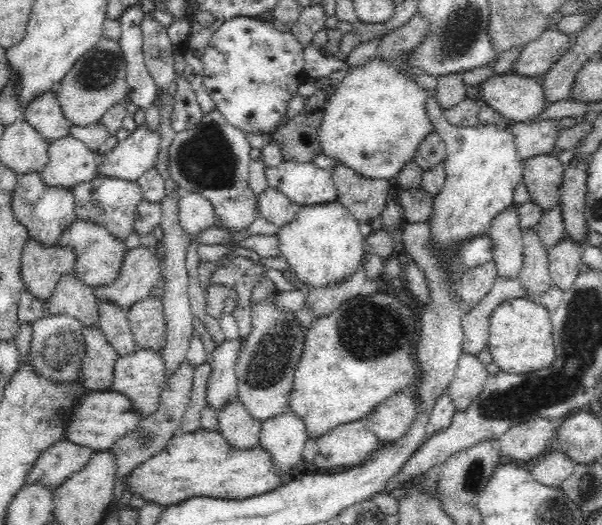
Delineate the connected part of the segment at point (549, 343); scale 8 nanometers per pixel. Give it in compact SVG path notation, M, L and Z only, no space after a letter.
M514 297L503 301L490 316L487 348L499 369L508 373L528 373L541 370L555 360L555 341L550 311L530 297Z

